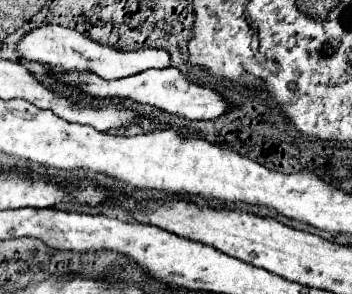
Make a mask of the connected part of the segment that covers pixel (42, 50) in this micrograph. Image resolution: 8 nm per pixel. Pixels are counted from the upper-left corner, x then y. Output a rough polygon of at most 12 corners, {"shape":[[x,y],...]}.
{"shape":[[64,26],[24,34],[30,62],[118,80],[168,68],[160,48],[118,52]]}

